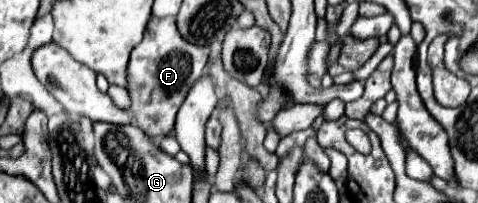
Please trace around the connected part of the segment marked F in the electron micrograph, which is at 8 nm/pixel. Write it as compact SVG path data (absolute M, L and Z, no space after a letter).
M174 17L148 21L144 39L132 49L126 69L128 95L132 101L130 111L148 137L168 137L174 133L176 113L184 103L188 89L192 89L192 85L202 77L208 51L208 47L198 47L184 41L176 29Z

